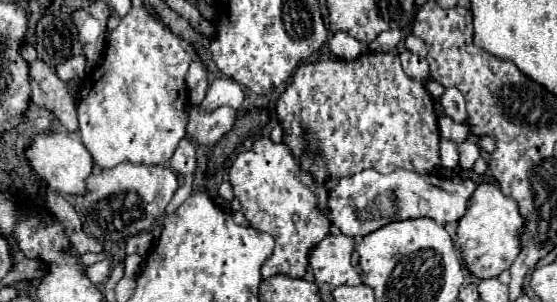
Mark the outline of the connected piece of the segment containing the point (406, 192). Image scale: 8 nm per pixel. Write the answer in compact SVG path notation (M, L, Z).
M374 169L360 171L352 177L344 177L338 181L334 189L330 189L326 215L344 235L354 239L364 237L386 223L402 221L402 219L416 219L416 217L430 217L436 223L452 223L458 221L466 207L468 199L474 193L476 183L466 179L462 183L452 183L450 179L440 179L438 175L420 175L406 169L396 169L392 173L378 173Z

